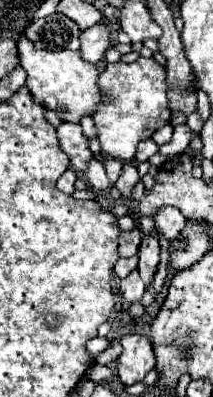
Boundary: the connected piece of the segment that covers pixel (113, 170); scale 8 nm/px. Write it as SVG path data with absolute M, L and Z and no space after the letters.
M104 157L102 163L104 163L104 167L106 167L108 179L114 183L114 181L120 177L120 173L122 173L122 163L120 163L120 161L114 161L112 157Z

